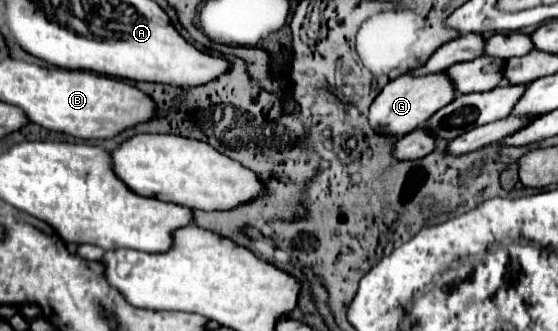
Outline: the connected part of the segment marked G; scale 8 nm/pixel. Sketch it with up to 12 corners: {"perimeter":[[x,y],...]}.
{"perimeter":[[447,74],[399,76],[371,104],[381,134],[405,136],[455,98]]}

